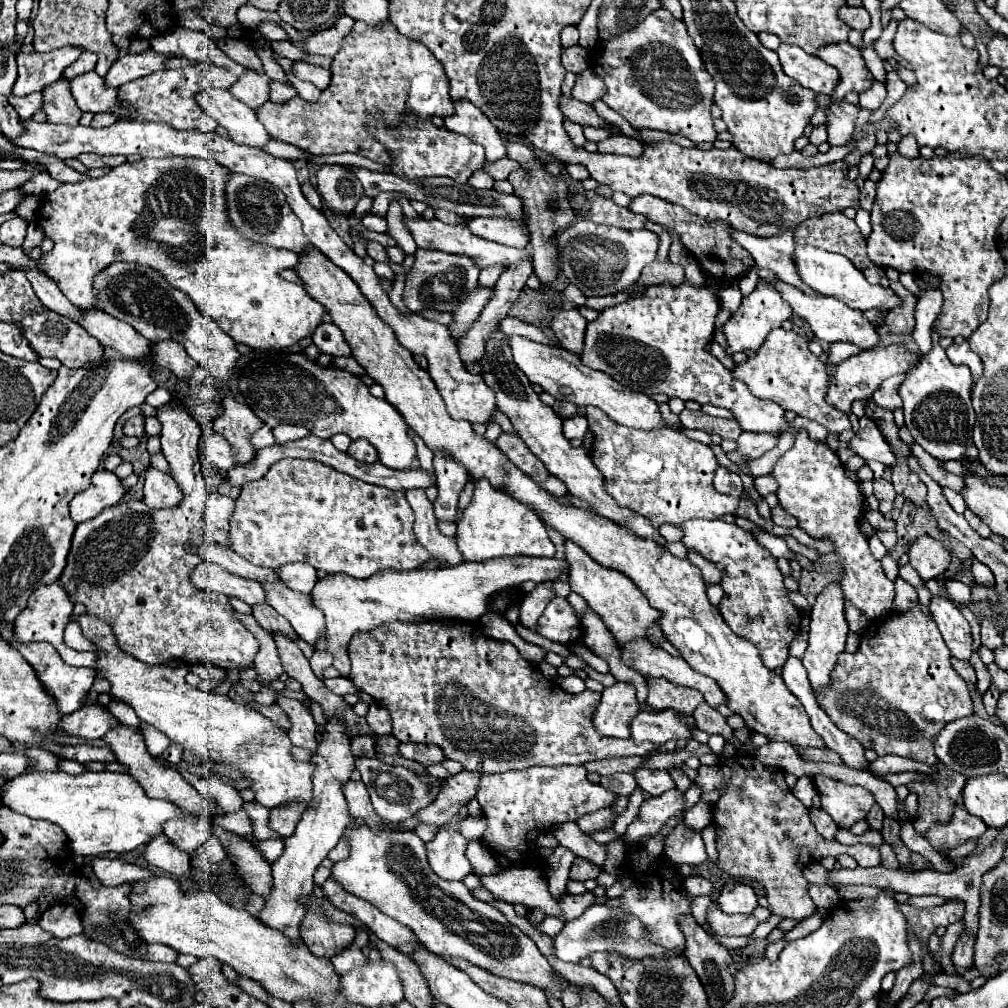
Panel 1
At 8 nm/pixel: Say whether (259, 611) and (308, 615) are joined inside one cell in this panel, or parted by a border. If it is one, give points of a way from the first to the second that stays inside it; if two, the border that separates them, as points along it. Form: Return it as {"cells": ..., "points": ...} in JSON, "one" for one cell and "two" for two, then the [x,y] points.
{"cells":"two","points":[[266,604],[269,604],[277,613],[280,613],[289,621],[291,627],[295,630],[296,636]]}

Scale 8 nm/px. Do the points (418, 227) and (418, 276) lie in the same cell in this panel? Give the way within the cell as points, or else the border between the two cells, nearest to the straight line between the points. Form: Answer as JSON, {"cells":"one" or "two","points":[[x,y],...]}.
{"cells":"two","points":[[418,250],[424,249],[442,251],[443,253],[469,256],[478,265],[478,268],[481,269]]}

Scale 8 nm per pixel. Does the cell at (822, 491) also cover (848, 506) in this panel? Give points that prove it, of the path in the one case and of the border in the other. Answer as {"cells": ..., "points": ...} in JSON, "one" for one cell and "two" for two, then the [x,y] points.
{"cells":"one","points":[[846,507]]}

